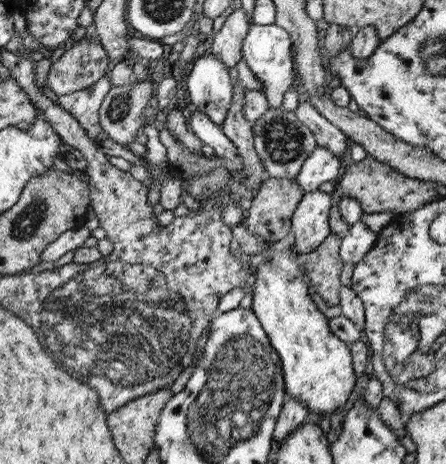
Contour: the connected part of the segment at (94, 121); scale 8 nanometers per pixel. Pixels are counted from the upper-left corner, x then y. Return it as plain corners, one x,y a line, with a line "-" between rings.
104,75
84,90
56,97
57,106
76,119
94,145
99,141
98,133
101,131
98,125
98,111
109,88
109,77

